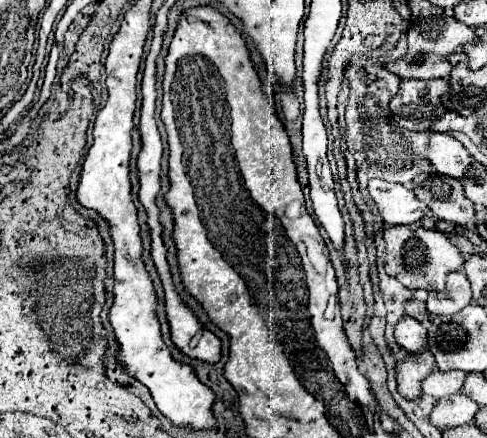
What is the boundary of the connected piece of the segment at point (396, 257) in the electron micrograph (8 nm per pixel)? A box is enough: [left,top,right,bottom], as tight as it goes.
[383,223,465,289]

